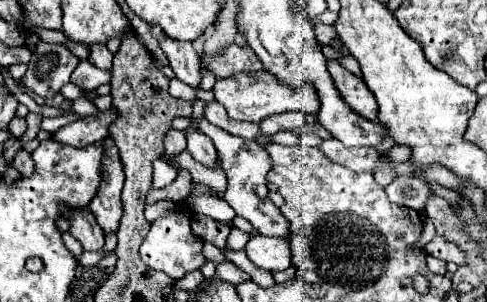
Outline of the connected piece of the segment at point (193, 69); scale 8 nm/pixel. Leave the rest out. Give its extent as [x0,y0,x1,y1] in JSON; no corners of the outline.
[160,36,200,86]

